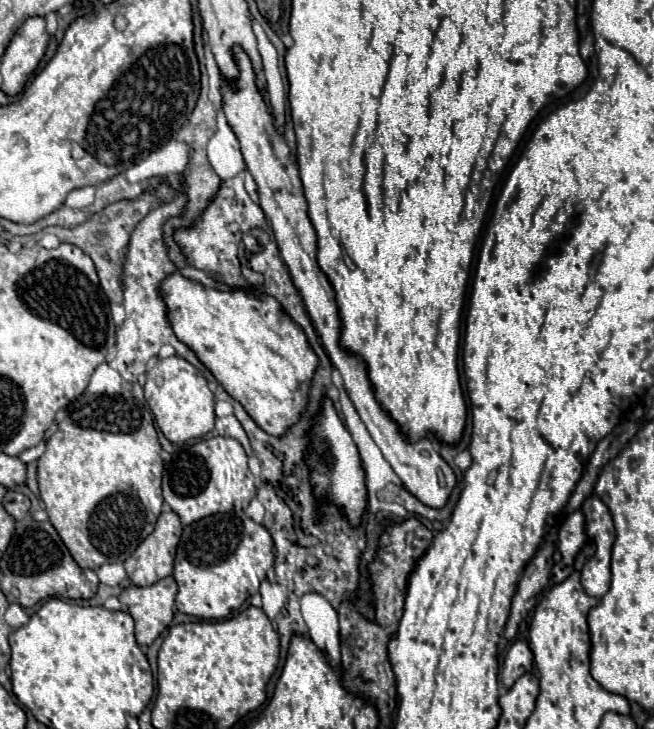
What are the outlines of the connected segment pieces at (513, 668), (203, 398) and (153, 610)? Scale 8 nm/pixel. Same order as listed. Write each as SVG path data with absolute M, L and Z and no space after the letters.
M516 640L504 660L502 666L502 682L506 688L510 688L522 674L532 670L532 662L534 662L534 654L530 650L530 644L526 640Z
M180 356L154 362L154 366L146 372L144 396L158 428L170 442L194 440L214 428L214 394L210 392L206 378Z
M172 576L162 578L152 586L134 586L122 590L122 612L128 612L136 624L136 640L140 646L150 646L174 618L174 598L178 586Z

